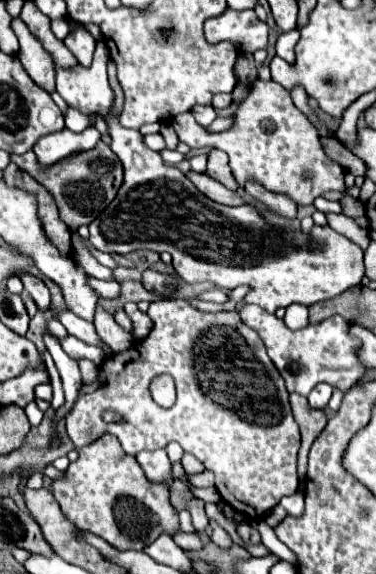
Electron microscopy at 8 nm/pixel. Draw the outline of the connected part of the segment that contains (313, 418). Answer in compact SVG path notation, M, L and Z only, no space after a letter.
M291 395L293 417L301 429L301 449L299 449L299 473L307 471L307 453L315 437L327 425L327 415L323 409L313 409L303 395Z

